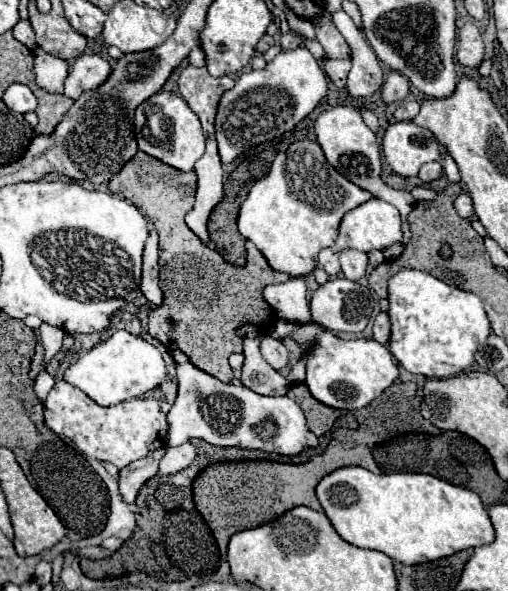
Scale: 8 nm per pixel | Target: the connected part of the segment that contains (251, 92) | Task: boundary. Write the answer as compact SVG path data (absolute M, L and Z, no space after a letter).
M304 46L280 52L264 70L250 70L238 76L232 90L224 92L216 114L216 140L222 162L232 162L244 150L282 136L304 120L328 94L328 80Z

